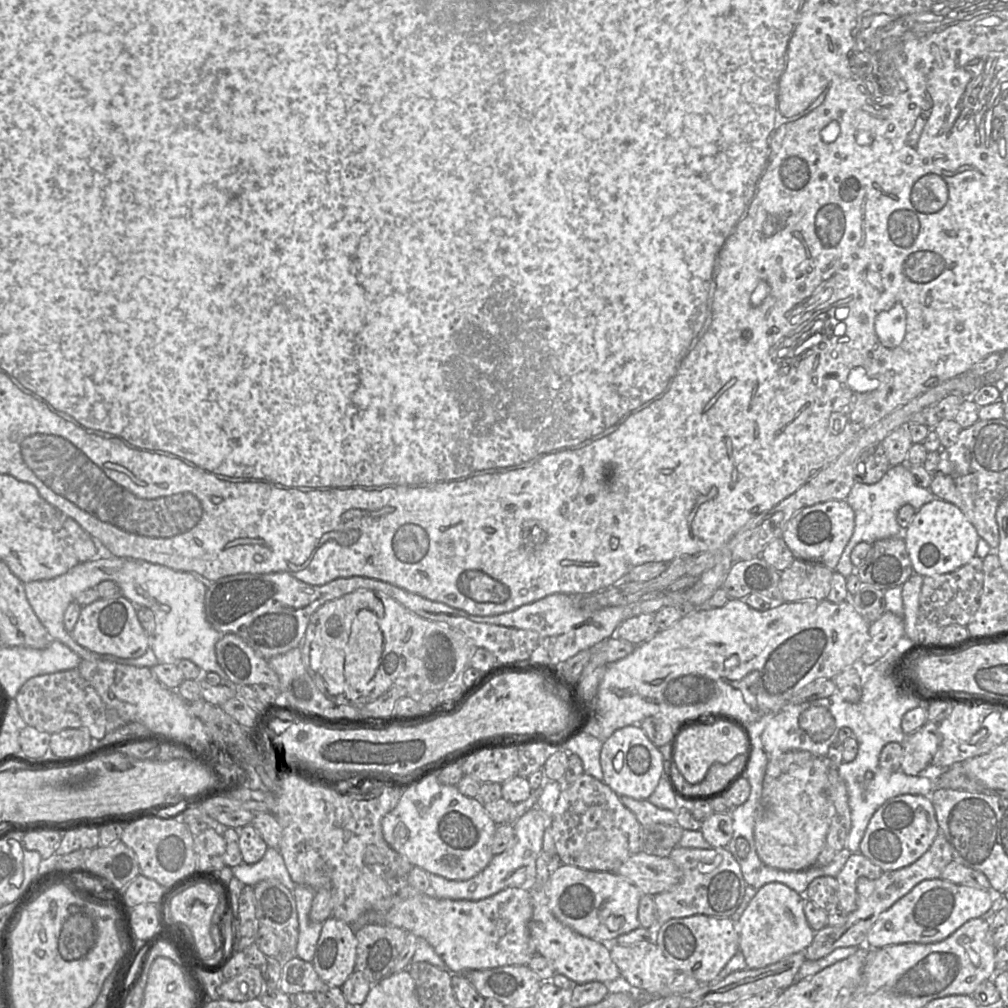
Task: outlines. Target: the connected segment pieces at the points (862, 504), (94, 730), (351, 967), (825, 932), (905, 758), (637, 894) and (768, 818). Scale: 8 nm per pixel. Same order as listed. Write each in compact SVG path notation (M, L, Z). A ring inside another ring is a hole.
M907 464L891 466L882 479L873 485L855 482L846 498L846 502L855 513L854 531L835 571L846 578L855 572L855 567L851 562L851 552L857 544L861 542L873 544L877 540L902 536L903 529L897 522L897 513L902 506L909 504L918 511L924 504L935 499L939 498L936 498L929 489L915 484Z
M77 669L29 679L18 691L15 701L26 726L39 731L54 734L68 728L85 728L94 741L100 741L106 734L106 707Z
M330 916L323 923L311 963L325 984L341 987L355 971L356 952L355 928Z
M938 832L927 851L912 864L897 870L883 871L878 879L861 876L857 880L857 907L848 913L846 922L839 926L825 926L815 932L810 946L804 950L806 960L820 959L840 947L865 943L867 933L879 915L926 879L940 878L942 870L953 860L950 844L942 832Z
M927 721L903 742L900 770L907 775L931 773L931 763L940 745L938 724Z
M562 864L553 871L546 883L549 907L555 917L579 934L612 944L615 939L638 927L638 907L642 892L631 881L616 872L592 871ZM615 916L622 916L624 924L612 930Z
M814 756L804 765L763 783L754 825L754 842L759 858L766 865L784 871L800 871L815 865L824 847L831 817L828 761L826 757Z

